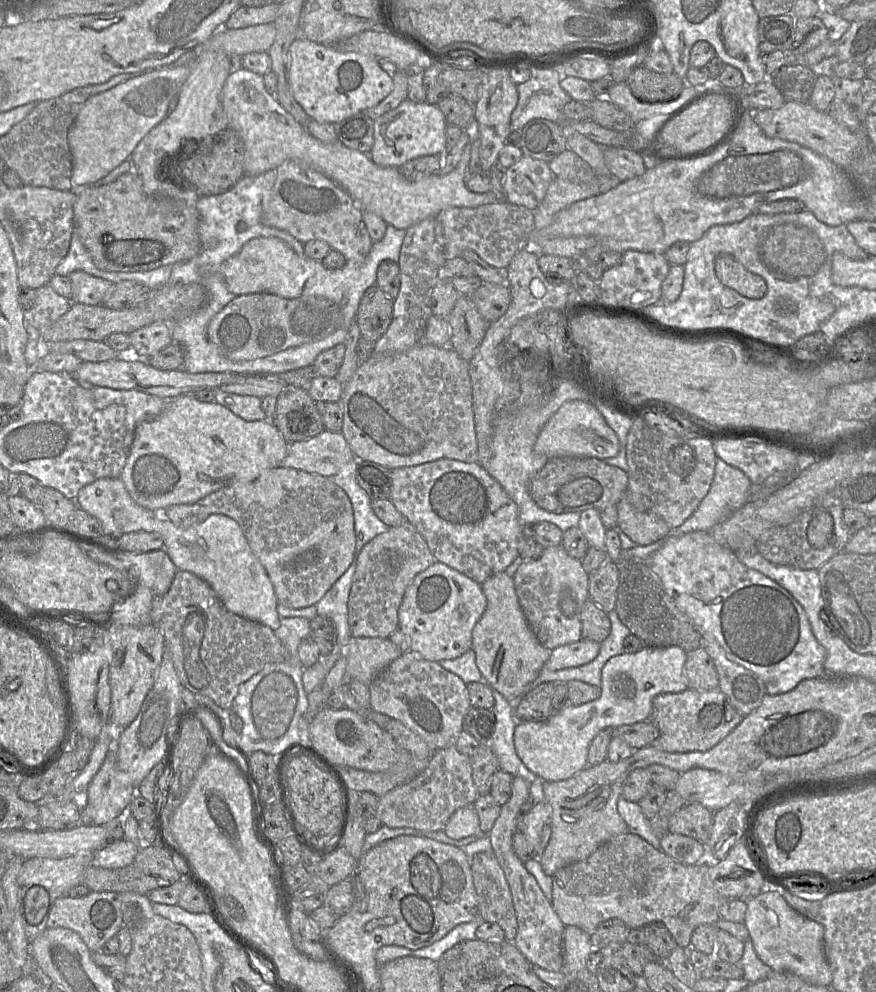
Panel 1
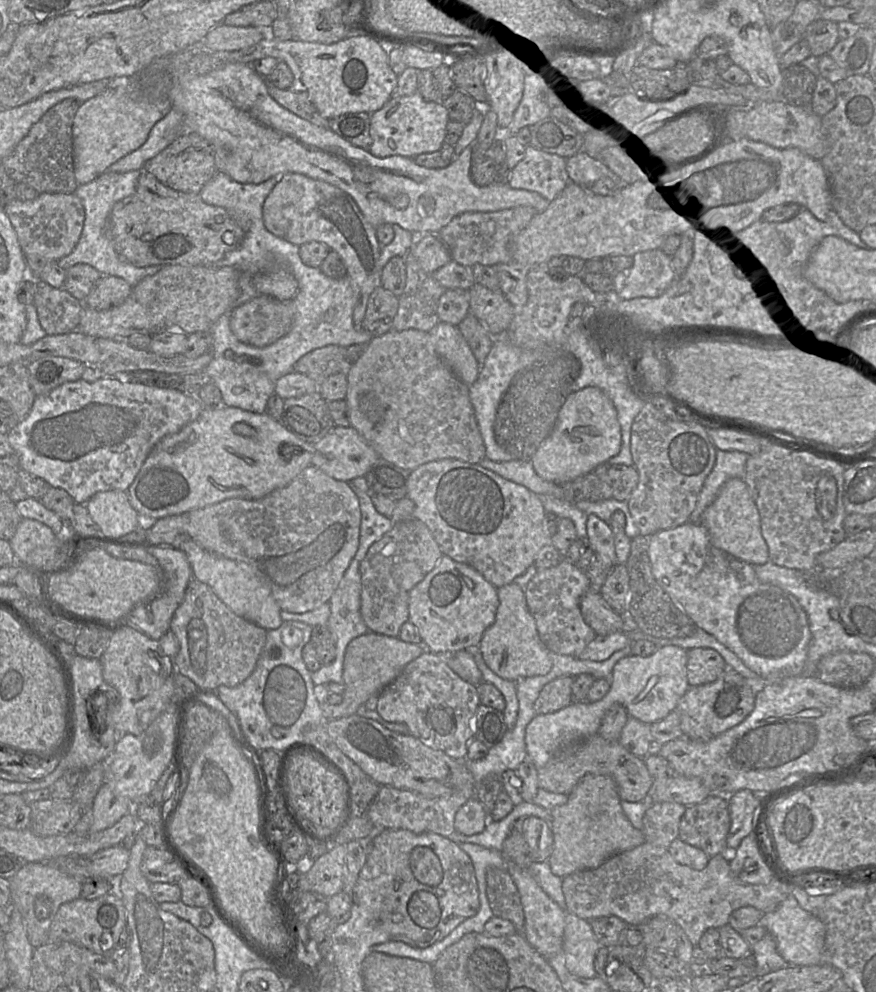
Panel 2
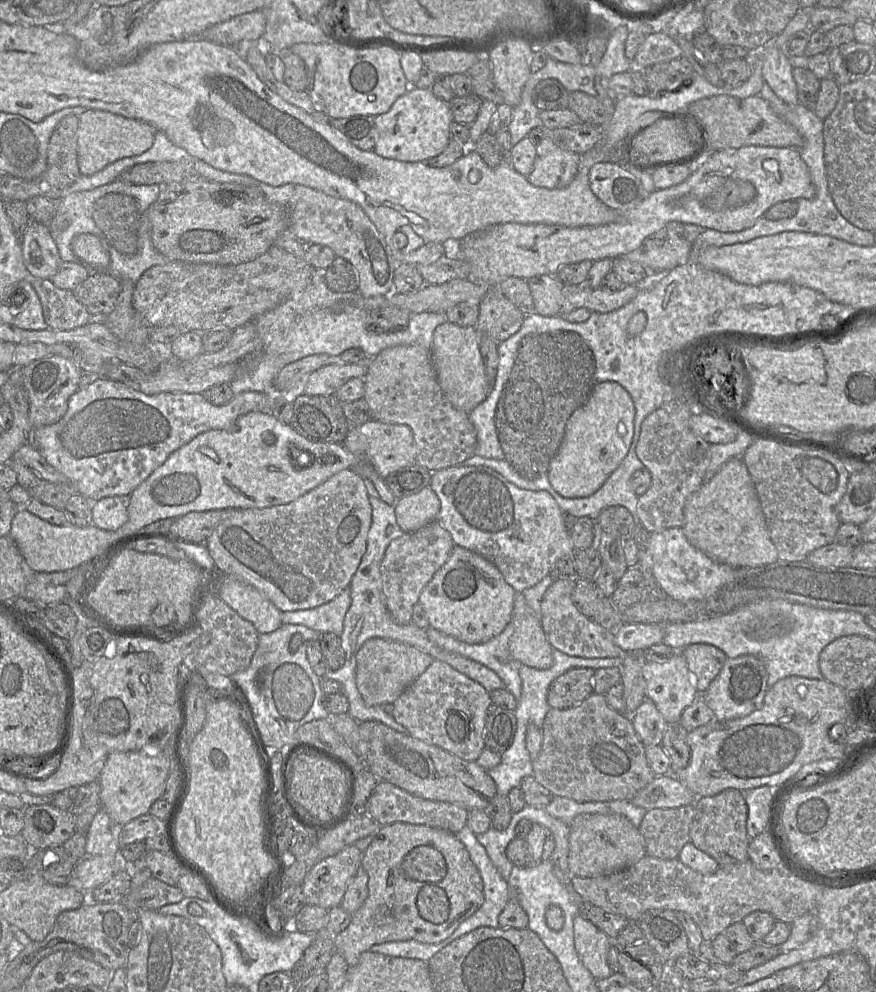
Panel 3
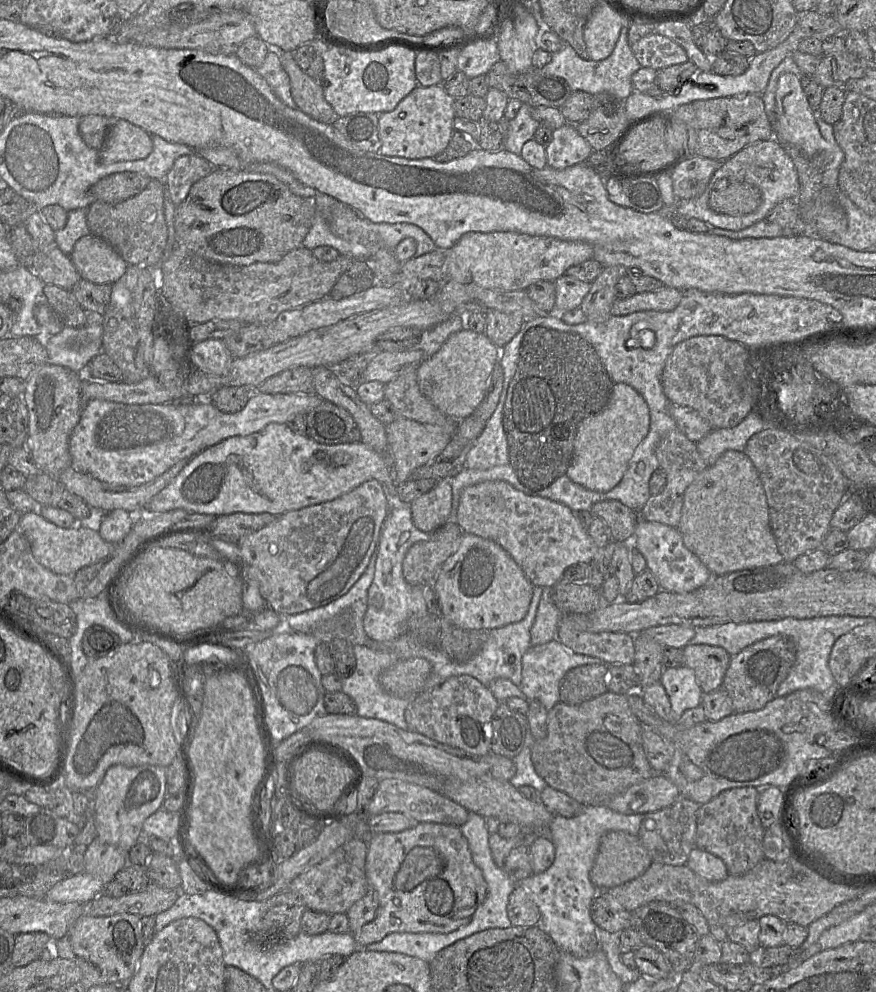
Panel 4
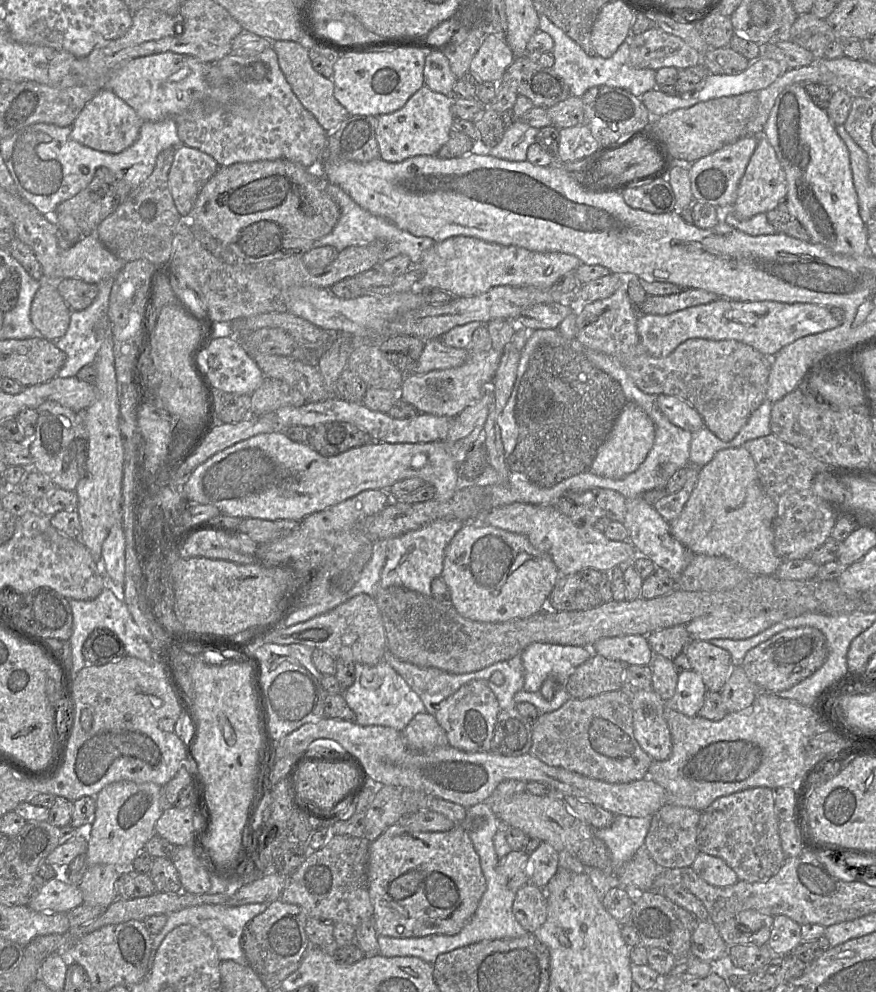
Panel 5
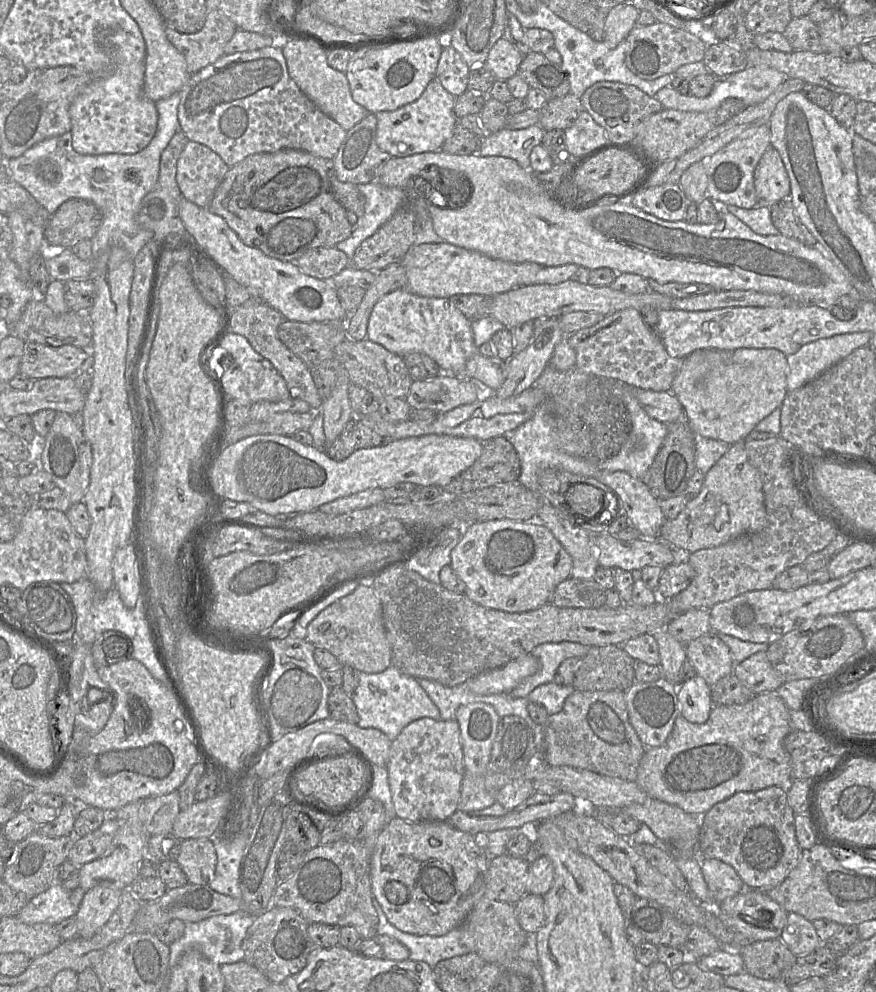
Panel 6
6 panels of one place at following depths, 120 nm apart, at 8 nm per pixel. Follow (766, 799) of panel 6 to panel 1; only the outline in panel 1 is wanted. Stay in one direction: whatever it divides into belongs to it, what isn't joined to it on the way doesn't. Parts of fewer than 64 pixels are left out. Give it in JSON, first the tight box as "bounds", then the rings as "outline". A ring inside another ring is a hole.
{"bounds":[668,803,714,844],"outline":[[[687,803],[669,818],[668,830],[706,844],[711,834],[713,817],[714,812],[702,804]]]}

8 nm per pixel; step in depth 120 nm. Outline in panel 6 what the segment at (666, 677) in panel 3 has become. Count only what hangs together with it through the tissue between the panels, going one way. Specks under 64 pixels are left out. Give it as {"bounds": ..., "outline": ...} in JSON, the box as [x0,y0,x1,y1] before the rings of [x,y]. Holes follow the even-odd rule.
{"bounds":[677,675,713,723],"outline":[[[696,675],[677,686],[677,698],[680,714],[689,722],[705,723],[713,708],[711,700],[711,686]]]}

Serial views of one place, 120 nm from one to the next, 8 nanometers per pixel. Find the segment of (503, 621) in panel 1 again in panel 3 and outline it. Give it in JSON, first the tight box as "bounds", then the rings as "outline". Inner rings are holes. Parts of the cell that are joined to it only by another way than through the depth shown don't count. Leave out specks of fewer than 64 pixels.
{"bounds":[509,593,553,670],"outline":[[[523,593],[515,596],[511,624],[514,627],[509,643],[511,657],[522,665],[538,670],[549,669],[553,664],[552,647],[540,619],[527,605]]]}

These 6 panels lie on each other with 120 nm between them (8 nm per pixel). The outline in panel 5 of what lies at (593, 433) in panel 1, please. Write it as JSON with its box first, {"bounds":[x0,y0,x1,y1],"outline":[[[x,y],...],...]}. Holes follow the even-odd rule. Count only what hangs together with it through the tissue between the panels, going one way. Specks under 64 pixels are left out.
{"bounds":[589,402,654,480],"outline":[[[626,402],[589,471],[597,476],[614,480],[626,477],[646,459],[653,446],[654,437],[654,424],[646,412],[633,402]]]}

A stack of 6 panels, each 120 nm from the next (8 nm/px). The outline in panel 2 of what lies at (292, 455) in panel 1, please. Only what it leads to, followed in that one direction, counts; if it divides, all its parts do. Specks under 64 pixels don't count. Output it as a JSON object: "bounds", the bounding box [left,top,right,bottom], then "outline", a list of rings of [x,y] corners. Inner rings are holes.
{"bounds":[311,426,379,482],"outline":[[[336,426],[315,443],[315,452],[311,464],[336,480],[352,482],[357,477],[365,477],[379,458],[377,452],[354,428]]]}

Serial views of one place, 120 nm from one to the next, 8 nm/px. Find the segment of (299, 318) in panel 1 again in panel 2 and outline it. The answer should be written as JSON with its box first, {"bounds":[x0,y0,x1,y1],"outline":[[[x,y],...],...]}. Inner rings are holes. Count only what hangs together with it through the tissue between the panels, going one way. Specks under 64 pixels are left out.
{"bounds":[230,295,294,347],"outline":[[[257,295],[235,306],[230,312],[230,327],[236,338],[255,347],[273,344],[292,327],[294,314],[289,301]]]}

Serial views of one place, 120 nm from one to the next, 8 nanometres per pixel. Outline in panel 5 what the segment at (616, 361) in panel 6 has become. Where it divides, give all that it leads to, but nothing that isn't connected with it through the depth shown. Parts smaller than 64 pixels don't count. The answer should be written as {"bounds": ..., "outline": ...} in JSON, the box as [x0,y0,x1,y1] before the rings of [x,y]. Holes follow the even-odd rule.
{"bounds":[575,278,771,441],"outline":[[[626,278],[624,282],[616,289],[616,291],[609,297],[604,299],[595,300],[593,302],[585,303],[583,305],[576,307],[576,335],[575,340],[578,344],[584,348],[601,352],[617,358],[622,364],[624,369],[627,371],[628,375],[632,378],[636,386],[644,393],[658,396],[661,394],[675,396],[688,404],[690,404],[701,416],[704,427],[710,430],[713,434],[719,437],[723,441],[732,440],[740,429],[748,422],[751,414],[766,400],[766,390],[767,382],[771,369],[771,358],[763,355],[759,351],[755,350],[753,347],[746,345],[742,342],[736,340],[721,340],[712,341],[707,339],[688,339],[681,343],[672,353],[666,357],[653,357],[647,351],[641,342],[640,336],[637,330],[637,319],[640,313],[638,313],[637,308],[631,302],[627,290],[626,290]]]}

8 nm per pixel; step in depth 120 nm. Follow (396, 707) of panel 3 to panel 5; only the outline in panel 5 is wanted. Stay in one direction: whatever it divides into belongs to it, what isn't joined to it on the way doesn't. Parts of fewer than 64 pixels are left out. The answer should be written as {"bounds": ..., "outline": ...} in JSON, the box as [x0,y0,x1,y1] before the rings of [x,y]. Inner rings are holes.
{"bounds":[434,680,500,753],"outline":[[[474,680],[464,684],[454,694],[443,700],[434,718],[443,728],[448,745],[469,753],[491,751],[500,707],[497,698],[484,681]]]}

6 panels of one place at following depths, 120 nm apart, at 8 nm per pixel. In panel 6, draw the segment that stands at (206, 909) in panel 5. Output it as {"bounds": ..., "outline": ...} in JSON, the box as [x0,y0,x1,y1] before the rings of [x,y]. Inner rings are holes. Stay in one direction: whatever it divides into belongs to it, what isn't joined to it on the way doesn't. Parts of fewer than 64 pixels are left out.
{"bounds":[169,911,256,969],"outline":[[[240,911],[229,915],[213,916],[199,922],[184,922],[185,930],[183,936],[169,944],[169,965],[171,969],[176,966],[182,954],[191,947],[199,949],[206,958],[218,965],[243,961],[245,953],[241,944],[247,929],[252,925],[255,918],[256,916]]]}

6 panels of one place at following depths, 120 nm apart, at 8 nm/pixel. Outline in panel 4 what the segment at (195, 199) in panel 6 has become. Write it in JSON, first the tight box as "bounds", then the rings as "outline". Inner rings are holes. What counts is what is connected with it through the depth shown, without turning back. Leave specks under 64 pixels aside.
{"bounds":[164,152,214,206],"outline":[[[196,152],[178,157],[164,180],[171,202],[175,206],[180,205],[192,185],[209,175],[213,169],[214,167]]]}

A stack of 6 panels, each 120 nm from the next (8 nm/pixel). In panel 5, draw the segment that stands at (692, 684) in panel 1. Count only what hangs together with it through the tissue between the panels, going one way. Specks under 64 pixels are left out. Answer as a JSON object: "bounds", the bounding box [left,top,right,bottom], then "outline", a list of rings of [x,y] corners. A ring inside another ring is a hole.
{"bounds":[684,640,734,692],"outline":[[[704,640],[690,641],[684,652],[692,670],[702,677],[707,692],[719,692],[734,664],[730,653]]]}

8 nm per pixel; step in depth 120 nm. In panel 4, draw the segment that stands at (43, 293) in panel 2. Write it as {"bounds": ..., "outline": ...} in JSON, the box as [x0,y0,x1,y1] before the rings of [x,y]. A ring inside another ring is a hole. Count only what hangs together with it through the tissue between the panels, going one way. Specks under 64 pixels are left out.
{"bounds":[44,284,87,327],"outline":[[[44,284],[47,303],[64,326],[81,327],[86,323],[87,312],[79,305],[70,290]]]}

